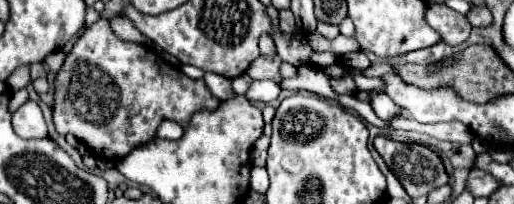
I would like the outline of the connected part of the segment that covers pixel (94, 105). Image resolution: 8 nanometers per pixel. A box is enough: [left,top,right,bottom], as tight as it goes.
[53,18,219,162]

